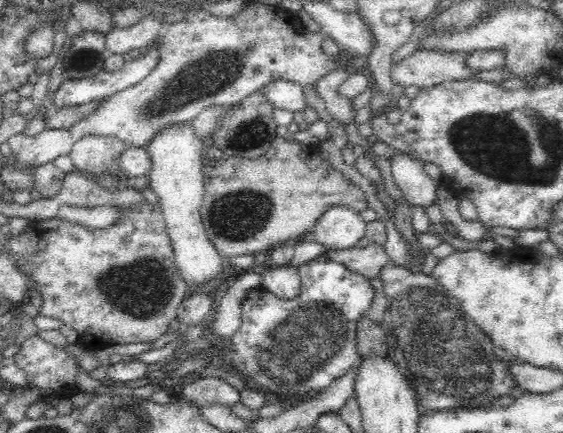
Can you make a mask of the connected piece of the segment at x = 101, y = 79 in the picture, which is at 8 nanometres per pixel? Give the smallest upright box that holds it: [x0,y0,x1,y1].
[51,44,159,111]

